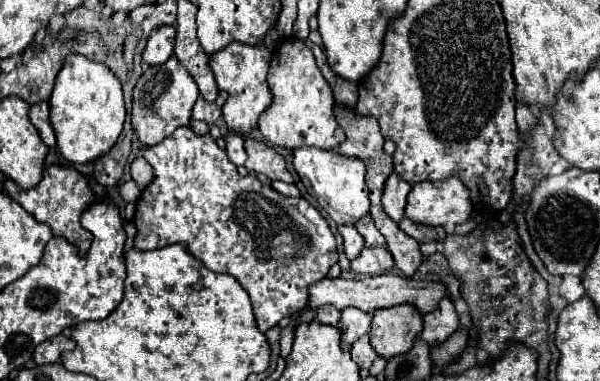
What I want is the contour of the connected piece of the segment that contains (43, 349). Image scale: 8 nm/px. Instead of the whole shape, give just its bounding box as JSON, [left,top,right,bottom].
[33,335,77,365]

